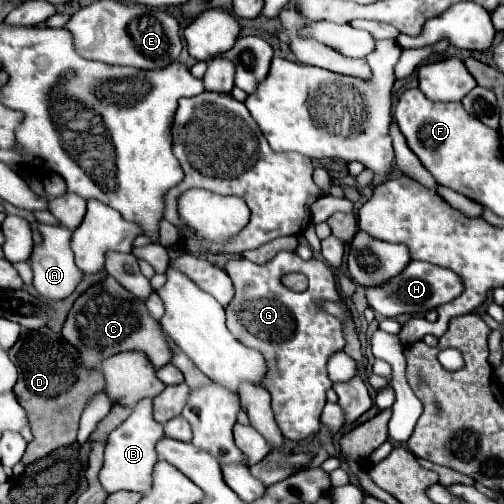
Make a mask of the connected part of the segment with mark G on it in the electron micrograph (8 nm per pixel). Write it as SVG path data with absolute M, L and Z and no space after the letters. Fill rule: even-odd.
M282 251L268 263L252 263L248 259L230 259L226 263L226 273L232 279L236 287L236 295L232 303L226 307L226 325L232 331L232 335L242 341L248 347L258 349L266 363L268 363L268 375L266 375L266 389L272 395L272 409L276 415L276 421L284 433L286 439L306 439L320 429L320 415L322 407L326 403L326 391L332 387L332 381L328 379L326 363L332 353L344 349L344 333L342 333L342 321L334 315L328 315L326 311L318 311L320 301L336 301L340 299L340 293L336 289L336 279L332 269L320 261L320 259L300 259L292 251ZM286 273L304 273L308 277L308 289L304 293L294 293L290 291L284 283L282 277Z

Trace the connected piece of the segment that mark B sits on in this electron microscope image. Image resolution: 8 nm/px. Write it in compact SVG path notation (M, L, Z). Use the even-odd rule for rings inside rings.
M142 399L134 409L132 415L116 427L106 443L104 451L104 467L100 471L100 483L108 493L114 491L140 491L146 493L152 487L152 471L158 461L156 443L164 437L164 429L156 419L152 419L152 399Z

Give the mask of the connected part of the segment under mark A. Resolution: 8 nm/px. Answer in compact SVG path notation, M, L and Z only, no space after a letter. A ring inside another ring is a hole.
M40 225L38 231L42 235L42 243L34 245L32 255L30 255L30 265L34 271L34 287L40 293L40 297L48 301L66 299L84 277L84 273L76 267L74 255L70 249L72 233L66 231L66 227L52 227L52 225Z

